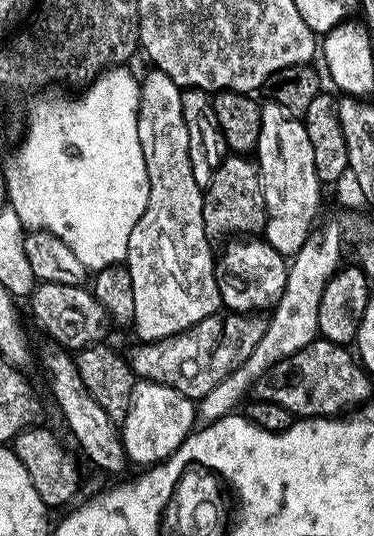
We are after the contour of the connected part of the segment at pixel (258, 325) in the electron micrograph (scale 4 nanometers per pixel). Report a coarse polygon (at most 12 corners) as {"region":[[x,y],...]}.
{"region":[[219,310],[135,343],[138,380],[197,402],[256,350],[267,317]]}

